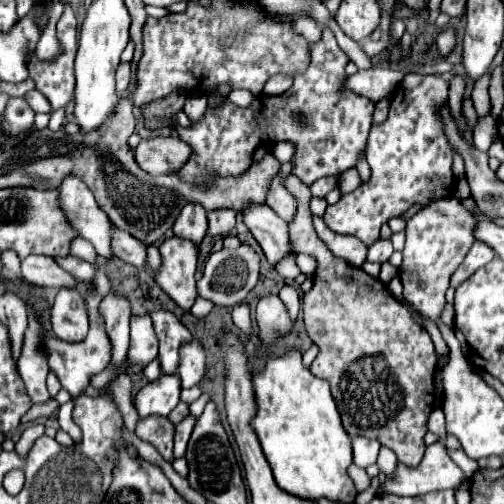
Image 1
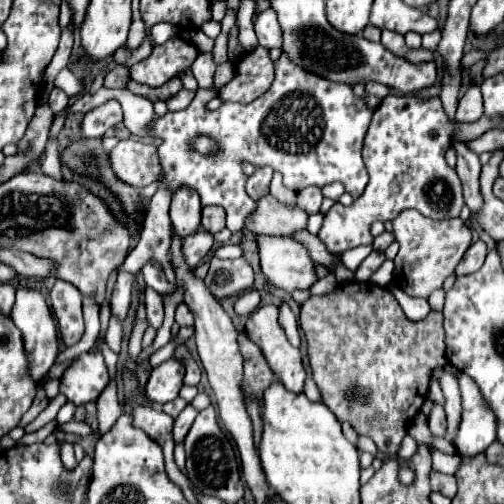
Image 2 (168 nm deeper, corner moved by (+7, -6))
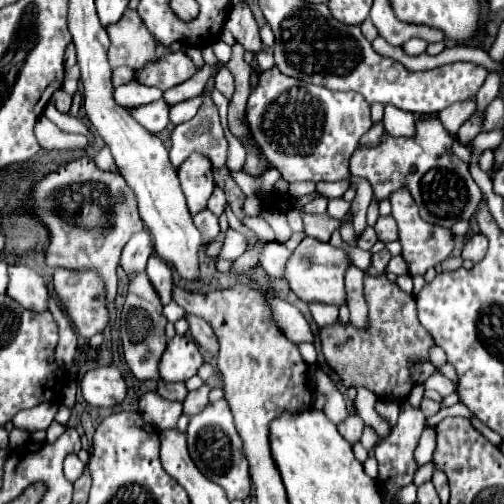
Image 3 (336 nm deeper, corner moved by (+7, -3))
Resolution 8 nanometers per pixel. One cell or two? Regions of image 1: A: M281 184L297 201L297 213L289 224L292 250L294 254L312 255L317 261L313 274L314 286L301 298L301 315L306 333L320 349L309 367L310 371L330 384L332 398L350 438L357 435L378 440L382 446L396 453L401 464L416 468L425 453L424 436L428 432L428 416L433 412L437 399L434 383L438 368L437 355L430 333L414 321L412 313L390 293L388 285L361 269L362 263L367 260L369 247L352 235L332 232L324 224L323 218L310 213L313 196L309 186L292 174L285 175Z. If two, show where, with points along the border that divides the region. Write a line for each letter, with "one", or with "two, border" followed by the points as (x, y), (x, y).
A: two, border (313, 216), (315, 232), (325, 246), (334, 255), (360, 267)

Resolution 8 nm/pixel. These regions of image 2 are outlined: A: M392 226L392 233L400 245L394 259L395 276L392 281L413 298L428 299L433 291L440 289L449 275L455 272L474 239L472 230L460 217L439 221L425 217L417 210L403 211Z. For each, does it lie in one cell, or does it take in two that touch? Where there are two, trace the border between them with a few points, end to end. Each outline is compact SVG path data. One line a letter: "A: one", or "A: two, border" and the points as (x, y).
A: one

